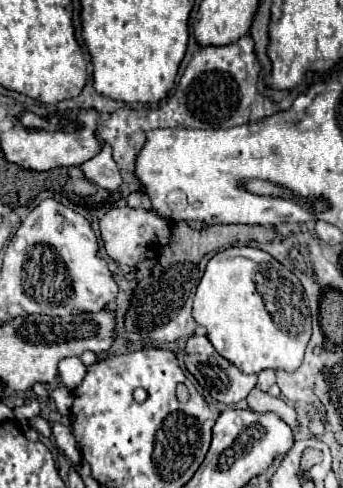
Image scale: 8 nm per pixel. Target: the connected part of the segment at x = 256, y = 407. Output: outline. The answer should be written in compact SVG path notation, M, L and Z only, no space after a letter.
M253 389L247 395L245 401L247 401L249 409L255 411L255 413L269 413L269 411L273 411L273 413L277 413L289 425L295 425L297 423L295 409L289 407L283 399L275 399L275 397L271 397L271 395L267 395L267 393L259 391L259 389Z

